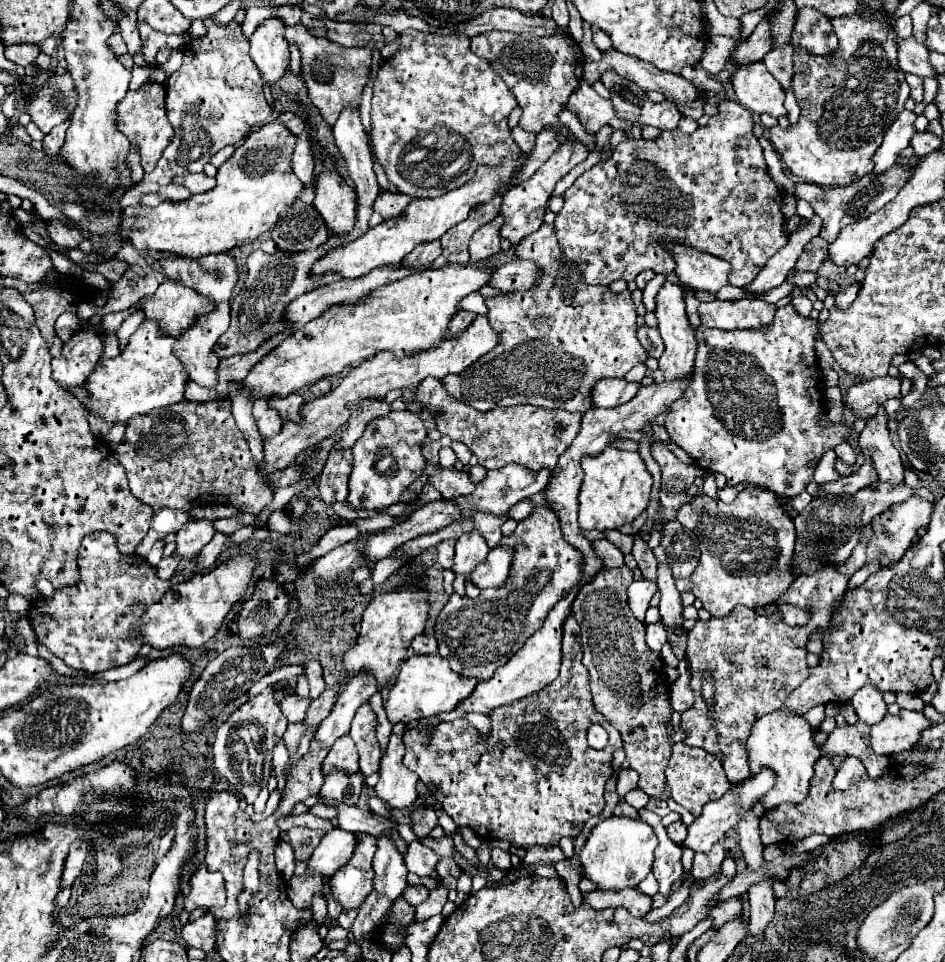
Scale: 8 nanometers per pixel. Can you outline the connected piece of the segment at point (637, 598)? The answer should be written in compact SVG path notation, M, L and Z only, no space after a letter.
M633 581L633 585L627 589L628 605L637 618L637 621L645 621L646 611L649 609L649 601L655 595L657 585L653 581Z

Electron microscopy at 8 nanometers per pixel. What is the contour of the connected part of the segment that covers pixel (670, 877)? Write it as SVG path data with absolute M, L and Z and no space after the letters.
M639 809L639 815L645 823L649 823L653 827L653 831L657 833L659 845L655 849L655 863L653 863L653 875L661 885L661 895L667 897L669 887L681 879L683 875L683 865L681 865L681 847L675 845L669 837L665 827L661 825L661 817L655 815L649 809Z

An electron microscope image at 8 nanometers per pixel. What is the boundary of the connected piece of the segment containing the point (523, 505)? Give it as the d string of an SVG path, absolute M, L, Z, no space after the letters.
M523 499L523 501L515 503L515 505L509 509L507 515L509 515L511 519L515 519L515 521L521 521L521 519L527 517L531 511L533 511L533 505L529 503L529 499Z

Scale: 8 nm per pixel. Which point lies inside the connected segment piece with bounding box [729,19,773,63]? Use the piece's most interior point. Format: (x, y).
(753, 49)

